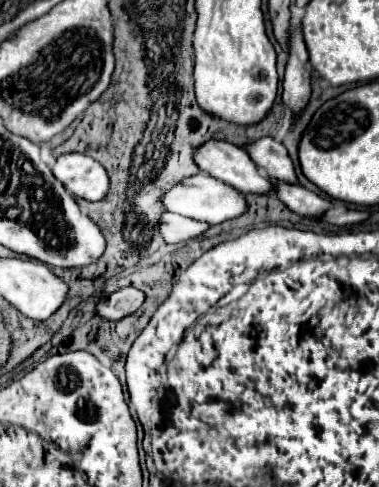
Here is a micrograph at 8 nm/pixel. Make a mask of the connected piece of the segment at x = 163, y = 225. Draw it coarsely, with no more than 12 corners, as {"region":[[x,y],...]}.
{"region":[[161,214],[157,230],[169,244],[197,238],[209,224]]}

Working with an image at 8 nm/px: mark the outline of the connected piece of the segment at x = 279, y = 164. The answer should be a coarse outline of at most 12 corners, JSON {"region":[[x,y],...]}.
{"region":[[265,136],[247,150],[269,178],[297,182],[293,162],[279,140]]}

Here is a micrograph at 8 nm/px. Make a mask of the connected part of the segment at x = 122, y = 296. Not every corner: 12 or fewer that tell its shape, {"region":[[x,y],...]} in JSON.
{"region":[[121,288],[99,298],[95,316],[121,320],[143,304],[137,288]]}

